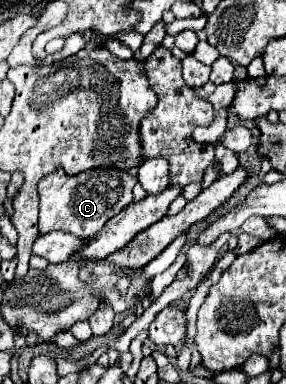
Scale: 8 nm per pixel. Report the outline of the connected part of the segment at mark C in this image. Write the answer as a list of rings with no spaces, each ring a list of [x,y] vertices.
[[[57,168],[57,172],[51,172],[39,182],[39,234],[61,230],[83,240],[97,234],[109,218],[131,204],[131,190],[135,184],[137,176],[117,168],[91,168],[89,172],[73,176],[63,168]]]

